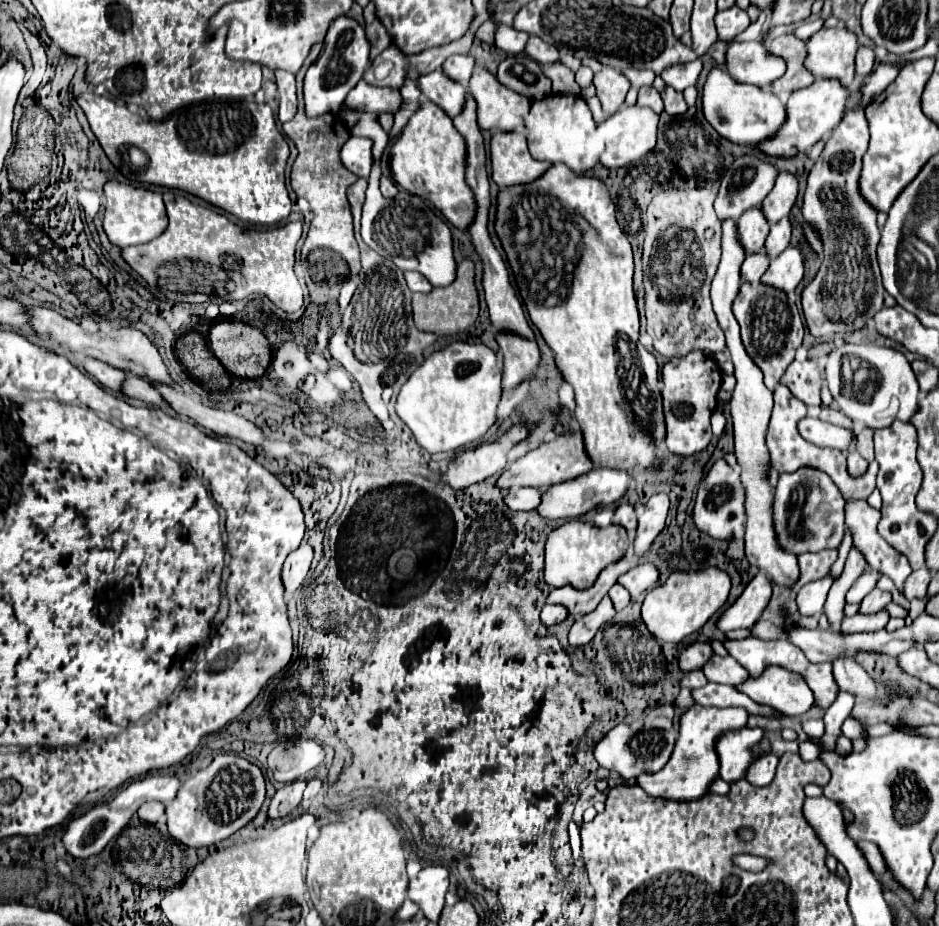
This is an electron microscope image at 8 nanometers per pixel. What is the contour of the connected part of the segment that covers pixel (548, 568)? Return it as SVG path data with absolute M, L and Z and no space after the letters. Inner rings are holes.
M570 520L562 528L556 528L550 532L546 540L546 566L544 566L544 578L552 588L560 586L574 586L576 590L590 588L598 574L604 570L604 566L618 562L630 540L626 536L626 530L622 526L606 526L596 528L590 524L584 524L580 520Z

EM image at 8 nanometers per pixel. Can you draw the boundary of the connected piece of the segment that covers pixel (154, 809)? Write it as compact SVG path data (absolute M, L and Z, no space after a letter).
M146 802L138 808L138 816L144 822L160 822L164 818L164 804L162 802Z

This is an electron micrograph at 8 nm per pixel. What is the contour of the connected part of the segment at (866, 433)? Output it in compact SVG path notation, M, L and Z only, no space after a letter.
M862 428L856 434L856 450L862 454L862 458L866 458L868 462L874 460L874 448L872 448L872 430L870 428Z

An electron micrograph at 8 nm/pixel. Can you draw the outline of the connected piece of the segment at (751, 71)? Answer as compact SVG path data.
M728 42L726 70L736 82L766 86L786 70L782 58L768 56L762 42Z

